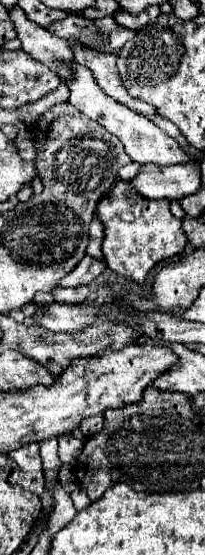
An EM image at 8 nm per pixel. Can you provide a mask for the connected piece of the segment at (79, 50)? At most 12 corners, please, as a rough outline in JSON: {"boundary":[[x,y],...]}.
{"boundary":[[68,40],[74,60],[92,70],[98,86],[138,114],[156,114],[120,86],[116,56]]}

